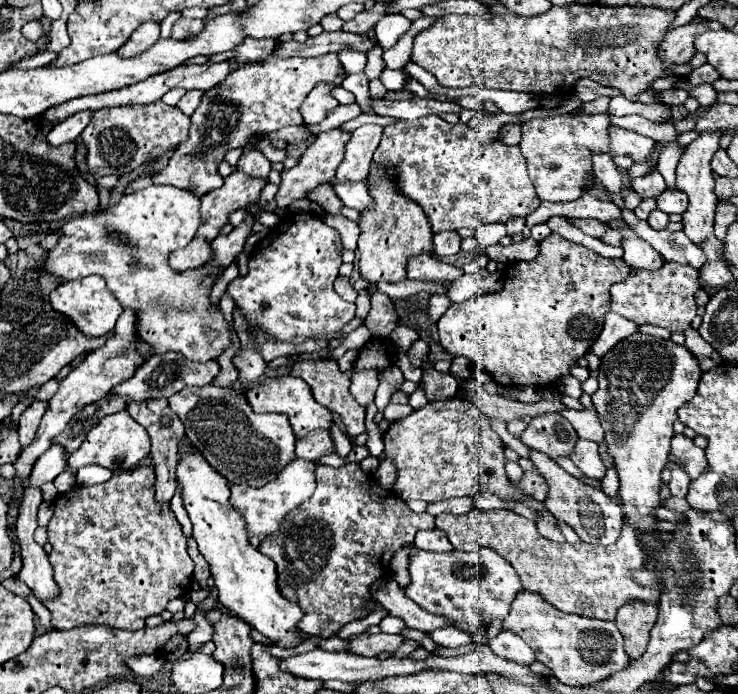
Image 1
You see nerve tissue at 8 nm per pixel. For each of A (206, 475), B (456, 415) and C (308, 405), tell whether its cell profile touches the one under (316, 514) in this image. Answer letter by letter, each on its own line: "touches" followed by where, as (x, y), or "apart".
A: touches (279, 588)
B: touches (398, 496)
C: apart

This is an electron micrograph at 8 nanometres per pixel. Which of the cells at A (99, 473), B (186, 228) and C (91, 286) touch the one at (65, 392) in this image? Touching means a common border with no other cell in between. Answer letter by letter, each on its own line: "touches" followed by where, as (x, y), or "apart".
A: apart
B: touches (135, 315)
C: touches (117, 318)

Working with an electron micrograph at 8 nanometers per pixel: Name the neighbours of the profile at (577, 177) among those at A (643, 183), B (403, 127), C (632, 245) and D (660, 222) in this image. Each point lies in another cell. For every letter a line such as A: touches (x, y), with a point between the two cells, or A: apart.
A: apart
B: touches (528, 173)
C: apart
D: apart

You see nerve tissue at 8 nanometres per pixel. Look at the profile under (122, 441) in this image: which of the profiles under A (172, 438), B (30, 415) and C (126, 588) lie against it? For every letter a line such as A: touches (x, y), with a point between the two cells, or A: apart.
A: touches (143, 427)
B: apart
C: touches (125, 469)

